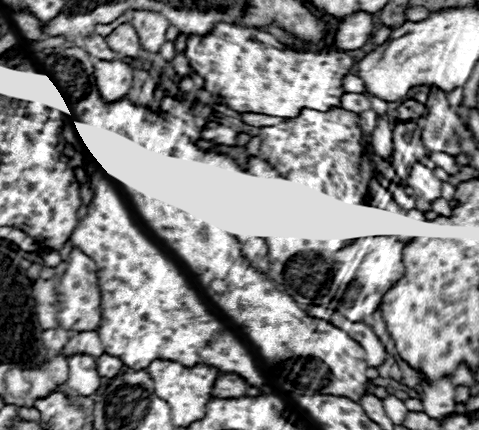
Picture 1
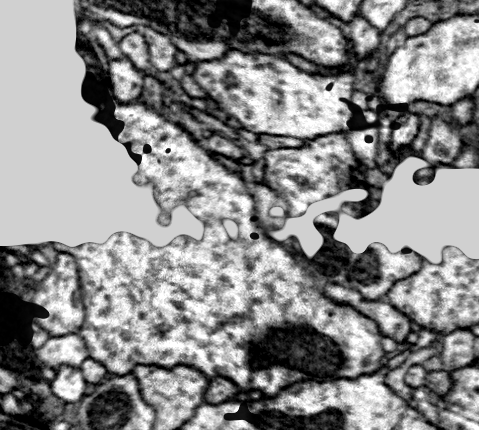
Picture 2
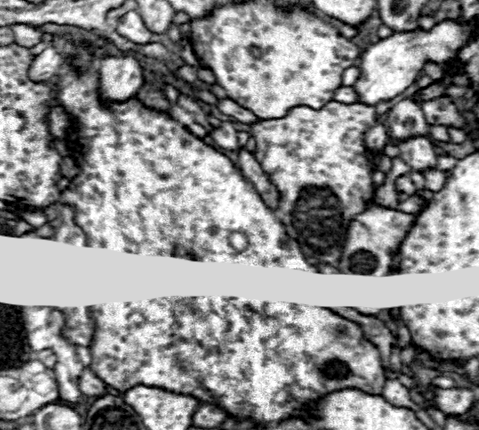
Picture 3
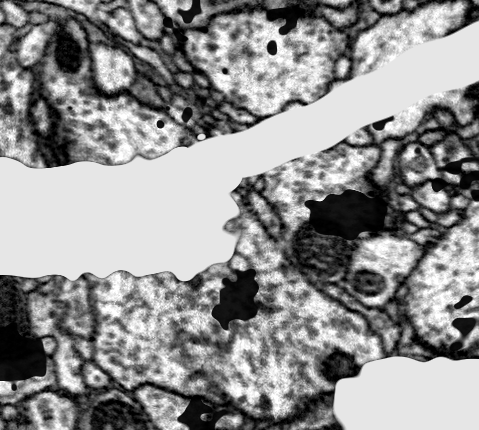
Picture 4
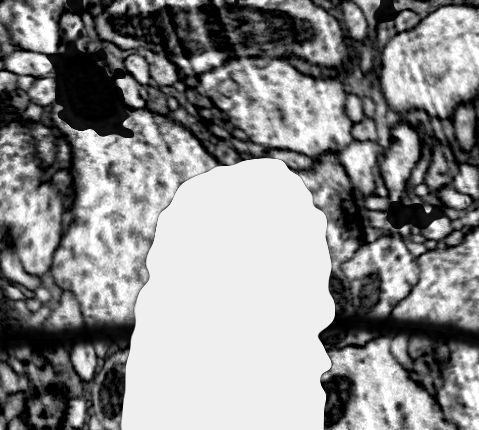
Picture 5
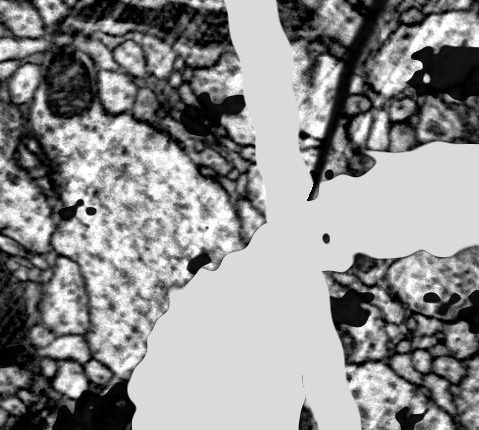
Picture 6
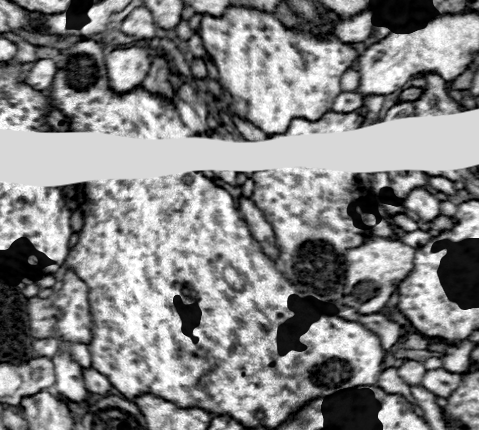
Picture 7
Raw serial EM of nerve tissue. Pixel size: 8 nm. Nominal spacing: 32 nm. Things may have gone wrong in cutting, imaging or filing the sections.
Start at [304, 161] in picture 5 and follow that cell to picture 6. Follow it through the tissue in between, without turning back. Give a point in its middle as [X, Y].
[248, 153]

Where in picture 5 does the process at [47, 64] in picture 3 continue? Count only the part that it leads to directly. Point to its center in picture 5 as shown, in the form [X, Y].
[45, 92]

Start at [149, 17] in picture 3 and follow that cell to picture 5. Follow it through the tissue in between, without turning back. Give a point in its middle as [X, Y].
[163, 71]

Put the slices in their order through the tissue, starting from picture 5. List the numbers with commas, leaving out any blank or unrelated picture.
5, 2, 6, 1, 7, 4, 3

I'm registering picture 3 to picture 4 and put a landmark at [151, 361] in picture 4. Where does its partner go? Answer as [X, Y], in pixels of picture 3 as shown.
[144, 364]

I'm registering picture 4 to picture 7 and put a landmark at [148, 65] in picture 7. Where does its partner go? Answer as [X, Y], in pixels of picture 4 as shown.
[135, 70]

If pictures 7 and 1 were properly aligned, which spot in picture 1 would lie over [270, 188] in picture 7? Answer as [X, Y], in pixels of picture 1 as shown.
[279, 140]

